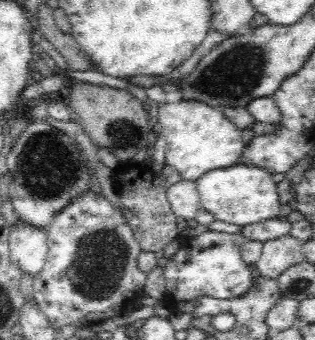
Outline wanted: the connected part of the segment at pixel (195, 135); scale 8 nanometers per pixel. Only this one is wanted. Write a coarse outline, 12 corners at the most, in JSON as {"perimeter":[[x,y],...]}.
{"perimeter":[[199,100],[159,103],[183,180],[233,166],[242,130]]}

